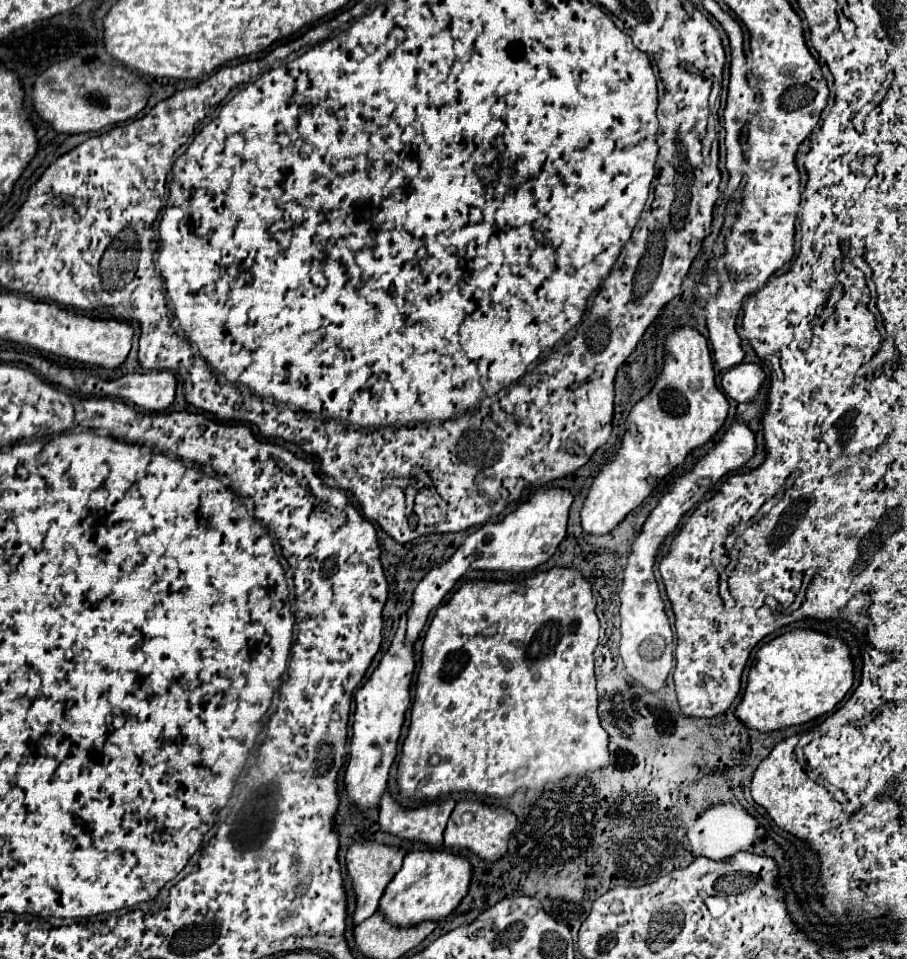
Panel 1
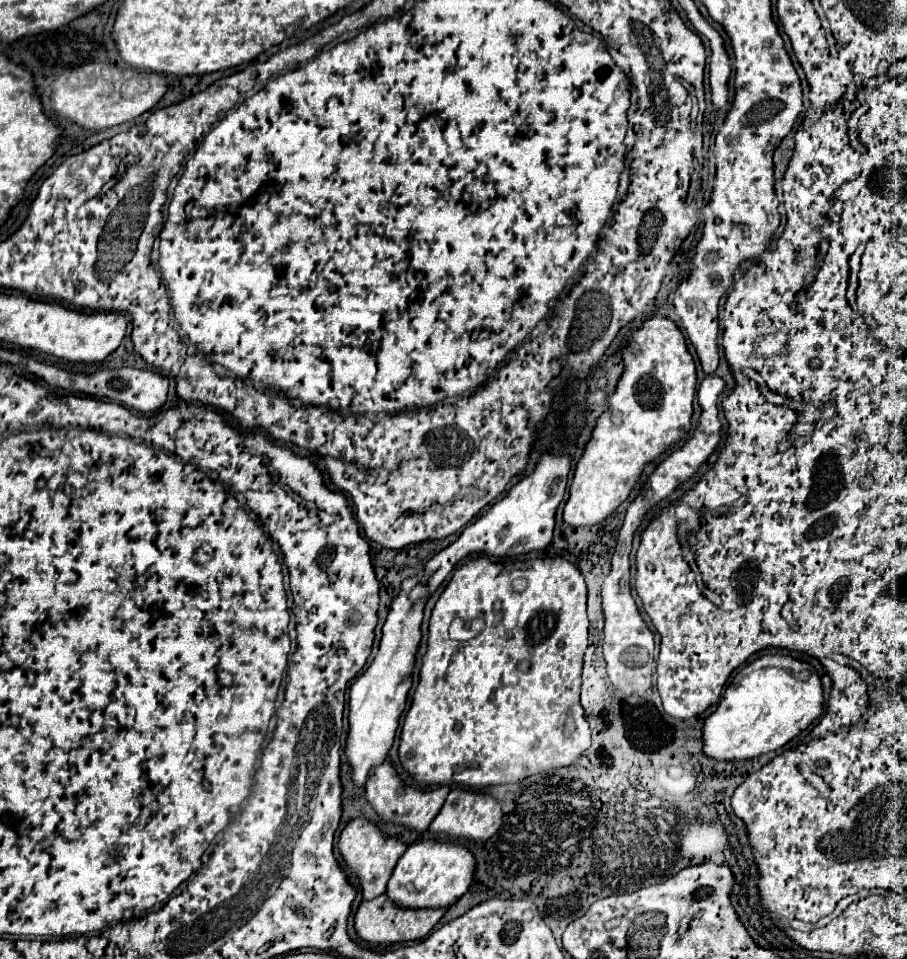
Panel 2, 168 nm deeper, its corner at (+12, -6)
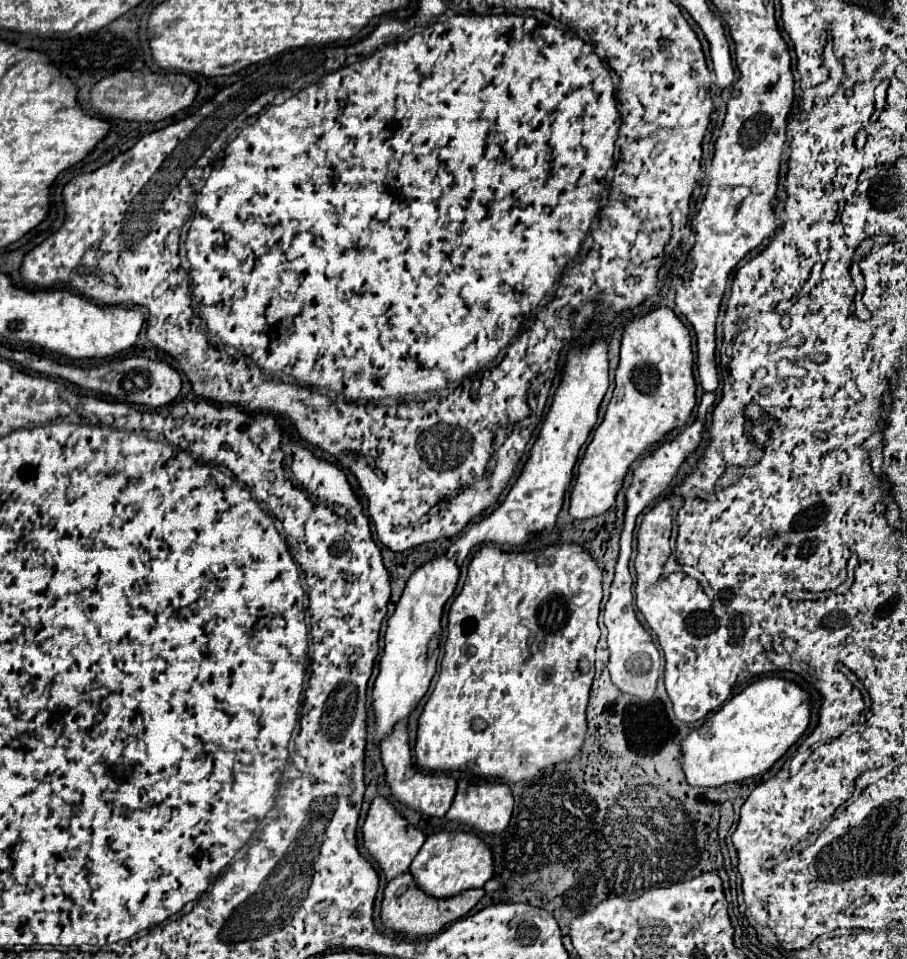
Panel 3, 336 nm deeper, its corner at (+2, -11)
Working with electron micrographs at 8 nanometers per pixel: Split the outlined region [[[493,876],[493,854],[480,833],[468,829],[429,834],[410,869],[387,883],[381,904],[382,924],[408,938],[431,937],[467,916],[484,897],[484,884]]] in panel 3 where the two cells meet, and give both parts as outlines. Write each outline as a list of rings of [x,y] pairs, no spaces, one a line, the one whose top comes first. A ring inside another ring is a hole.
[[[440,830],[429,834],[410,869],[418,888],[432,895],[443,898],[456,896],[469,889],[484,888],[488,879],[494,876],[493,854],[480,833],[470,831]]]
[[[406,870],[402,875],[394,877],[387,883],[384,889],[384,896],[381,906],[381,921],[385,927],[395,933],[401,933],[408,938],[419,937],[420,935],[433,936],[443,928],[467,916],[467,913],[479,903],[486,891],[483,888],[469,889],[456,896],[436,898],[428,895],[418,888],[416,880],[411,871]]]

